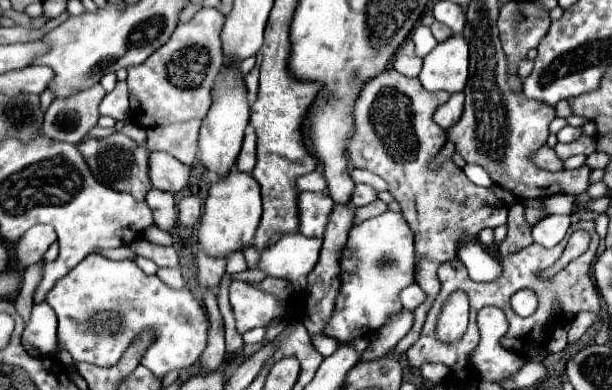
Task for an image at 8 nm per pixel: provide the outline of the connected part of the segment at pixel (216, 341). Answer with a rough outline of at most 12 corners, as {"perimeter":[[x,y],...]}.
{"perimeter":[[207,290],[203,300],[209,316],[205,370],[217,370],[225,360],[223,316],[217,296]]}

